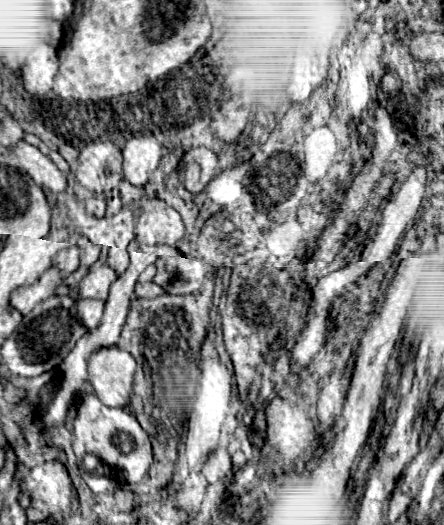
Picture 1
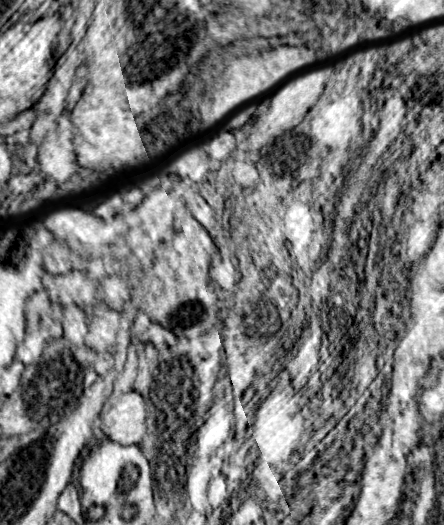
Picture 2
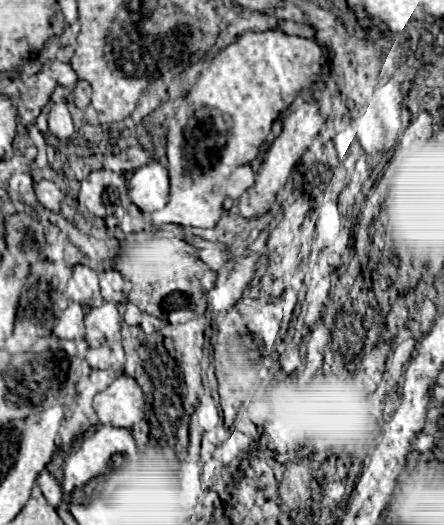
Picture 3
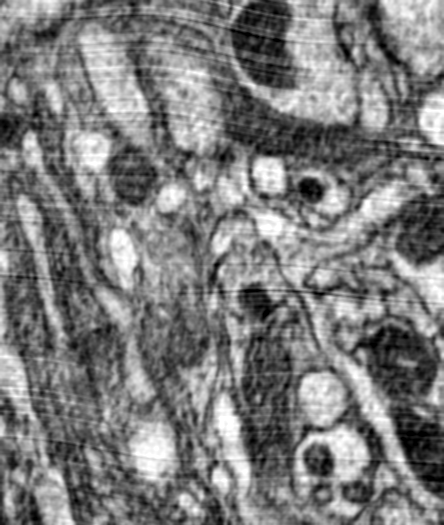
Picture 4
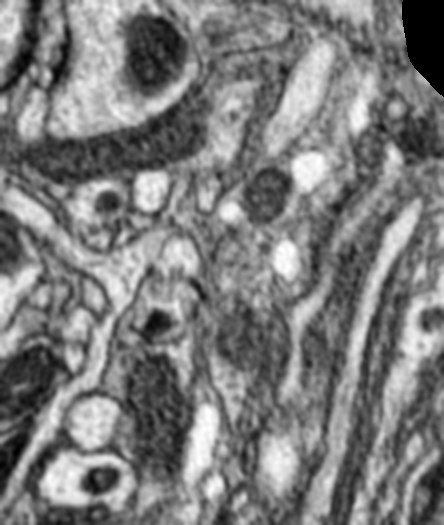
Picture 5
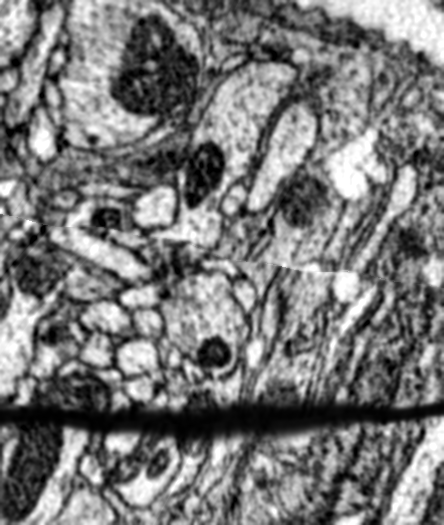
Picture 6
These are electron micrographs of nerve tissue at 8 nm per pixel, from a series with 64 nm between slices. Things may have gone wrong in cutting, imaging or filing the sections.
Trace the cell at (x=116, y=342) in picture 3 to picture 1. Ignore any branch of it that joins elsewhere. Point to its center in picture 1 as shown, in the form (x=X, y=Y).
(x=90, y=310)

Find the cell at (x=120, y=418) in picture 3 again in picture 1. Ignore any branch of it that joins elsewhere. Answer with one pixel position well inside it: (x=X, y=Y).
(x=110, y=372)

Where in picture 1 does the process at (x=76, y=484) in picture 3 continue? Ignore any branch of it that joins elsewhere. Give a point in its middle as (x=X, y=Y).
(x=117, y=439)

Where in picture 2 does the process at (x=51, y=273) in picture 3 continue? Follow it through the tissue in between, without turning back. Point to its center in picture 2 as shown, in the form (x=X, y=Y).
(x=44, y=320)

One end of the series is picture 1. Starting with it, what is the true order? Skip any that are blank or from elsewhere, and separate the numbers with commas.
1, 5, 4, 2, 6, 3

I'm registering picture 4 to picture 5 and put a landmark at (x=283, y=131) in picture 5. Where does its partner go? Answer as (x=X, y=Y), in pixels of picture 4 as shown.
(x=125, y=109)

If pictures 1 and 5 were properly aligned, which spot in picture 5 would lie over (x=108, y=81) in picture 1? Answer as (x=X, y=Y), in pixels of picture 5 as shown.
(x=106, y=119)

